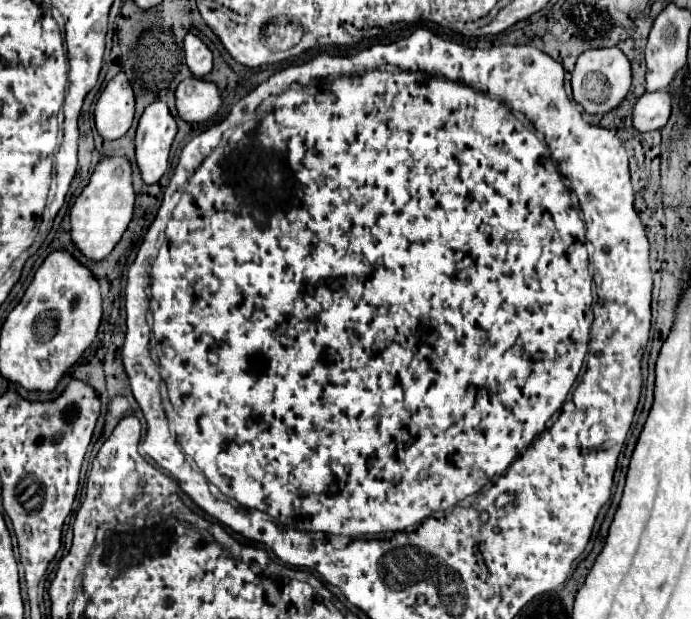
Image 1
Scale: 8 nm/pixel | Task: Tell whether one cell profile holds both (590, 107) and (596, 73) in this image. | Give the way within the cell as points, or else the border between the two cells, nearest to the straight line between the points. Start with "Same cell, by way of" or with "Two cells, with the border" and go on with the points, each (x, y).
Same cell, by way of (586, 103)

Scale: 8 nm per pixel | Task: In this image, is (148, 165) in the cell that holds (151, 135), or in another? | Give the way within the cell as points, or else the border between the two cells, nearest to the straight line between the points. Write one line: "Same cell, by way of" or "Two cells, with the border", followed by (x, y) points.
Same cell, by way of (148, 150)

